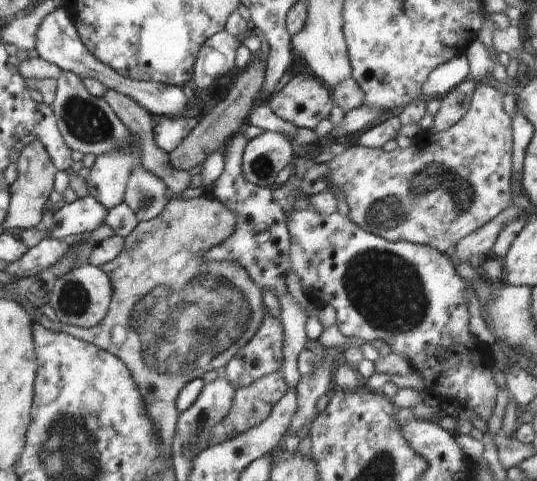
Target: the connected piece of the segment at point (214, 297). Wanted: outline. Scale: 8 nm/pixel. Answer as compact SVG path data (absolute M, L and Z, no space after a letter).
M210 194L202 196L192 196L184 198L177 196L169 200L166 207L162 210L160 215L148 221L139 221L138 225L125 237L125 243L122 251L115 257L115 259L102 264L99 268L106 273L111 283L112 295L109 310L106 317L94 327L81 328L80 326L63 325L63 329L56 324L57 331L62 331L65 334L77 337L79 340L91 343L104 351L112 353L126 365L133 377L133 380L138 386L139 392L143 397L143 404L147 409L149 418L156 428L158 437L165 445L165 448L172 454L171 446L179 411L177 410L177 397L180 390L186 383L194 378L202 378L204 373L212 371L213 369L221 372L222 368L230 361L234 354L254 337L254 334L260 329L262 320L265 314L264 302L262 302L262 290L250 279L248 272L240 264L234 260L209 260L205 254L207 251L222 243L233 232L236 223L236 218L233 213L222 205L215 197Z

